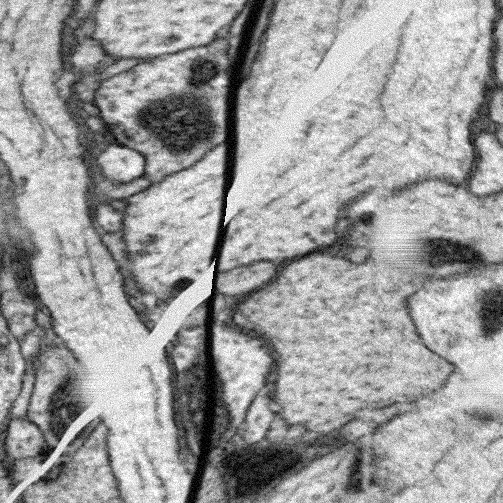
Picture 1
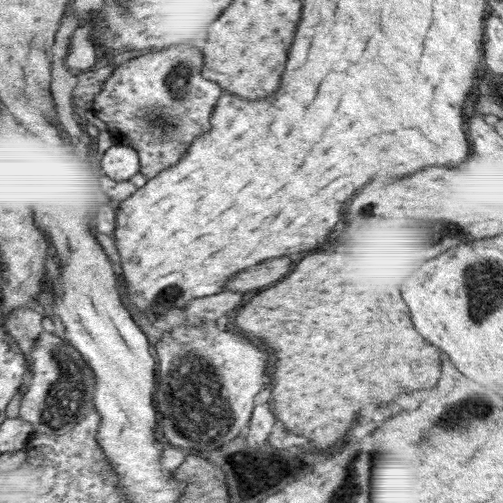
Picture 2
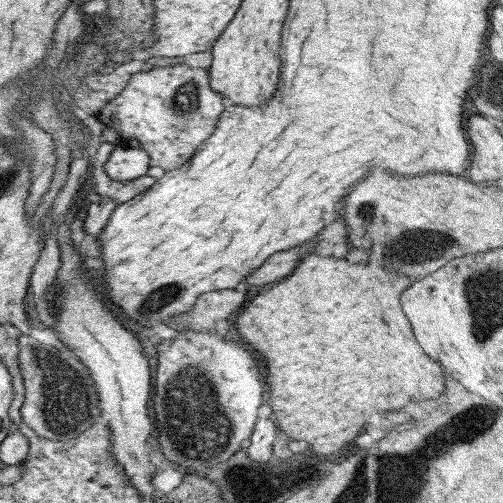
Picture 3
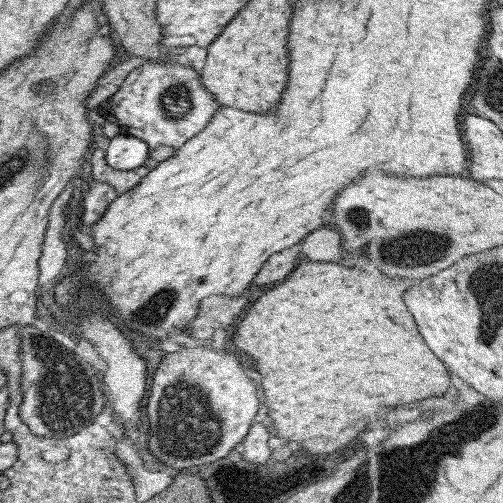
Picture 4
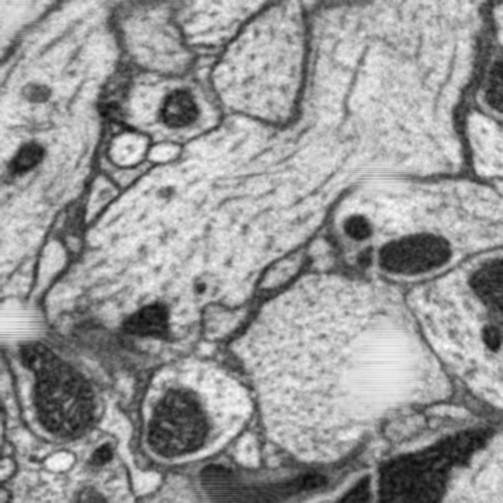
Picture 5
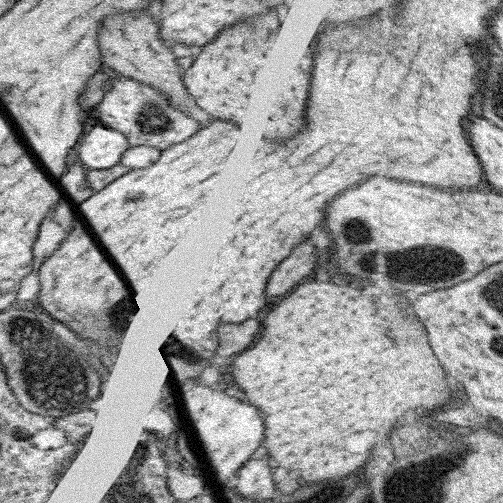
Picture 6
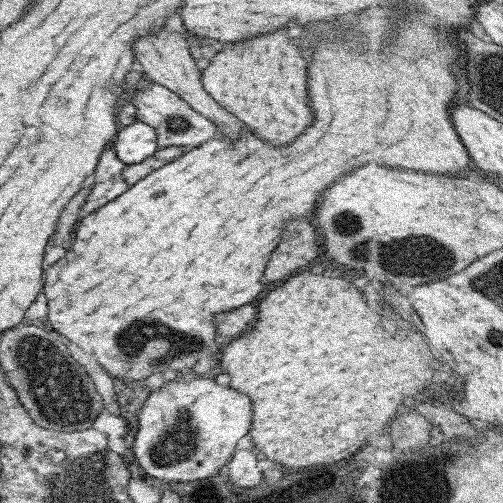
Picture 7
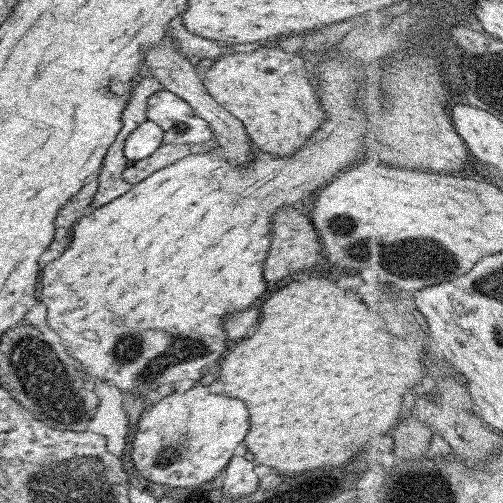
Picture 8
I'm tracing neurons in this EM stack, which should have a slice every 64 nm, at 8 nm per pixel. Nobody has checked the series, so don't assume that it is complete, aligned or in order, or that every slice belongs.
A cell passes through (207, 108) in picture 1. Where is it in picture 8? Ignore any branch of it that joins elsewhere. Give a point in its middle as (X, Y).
(180, 124)

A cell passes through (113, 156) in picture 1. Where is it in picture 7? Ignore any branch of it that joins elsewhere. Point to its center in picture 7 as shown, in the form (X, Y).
(134, 144)

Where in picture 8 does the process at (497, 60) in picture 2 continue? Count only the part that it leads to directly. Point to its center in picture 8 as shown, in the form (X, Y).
(500, 20)

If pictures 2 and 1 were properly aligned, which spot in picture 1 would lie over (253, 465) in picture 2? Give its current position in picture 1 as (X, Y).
(247, 469)

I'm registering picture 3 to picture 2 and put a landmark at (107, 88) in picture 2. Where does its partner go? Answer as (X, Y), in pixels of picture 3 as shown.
(113, 95)

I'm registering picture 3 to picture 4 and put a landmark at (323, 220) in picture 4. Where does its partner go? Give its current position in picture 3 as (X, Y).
(331, 215)

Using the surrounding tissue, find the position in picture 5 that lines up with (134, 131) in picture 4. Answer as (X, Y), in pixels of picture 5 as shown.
(134, 132)

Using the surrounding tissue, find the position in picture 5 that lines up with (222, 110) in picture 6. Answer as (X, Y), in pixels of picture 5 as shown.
(246, 109)

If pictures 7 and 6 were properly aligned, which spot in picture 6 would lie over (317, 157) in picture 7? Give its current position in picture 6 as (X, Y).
(320, 166)

